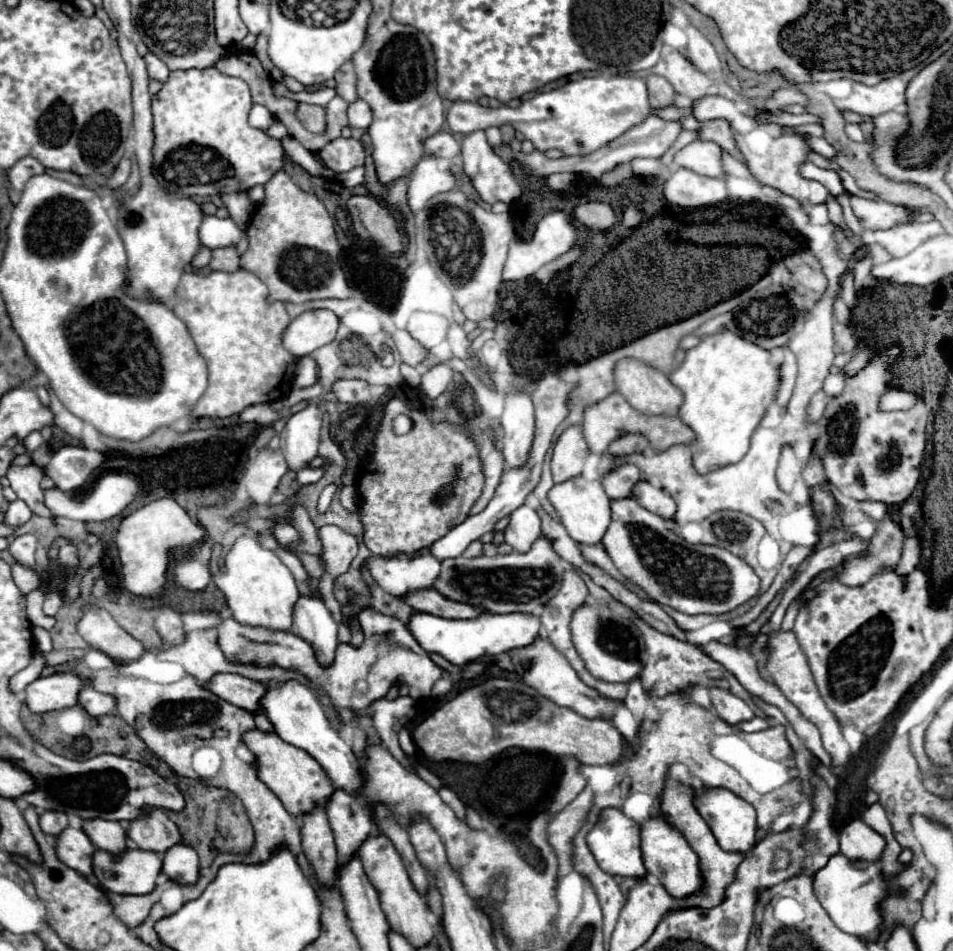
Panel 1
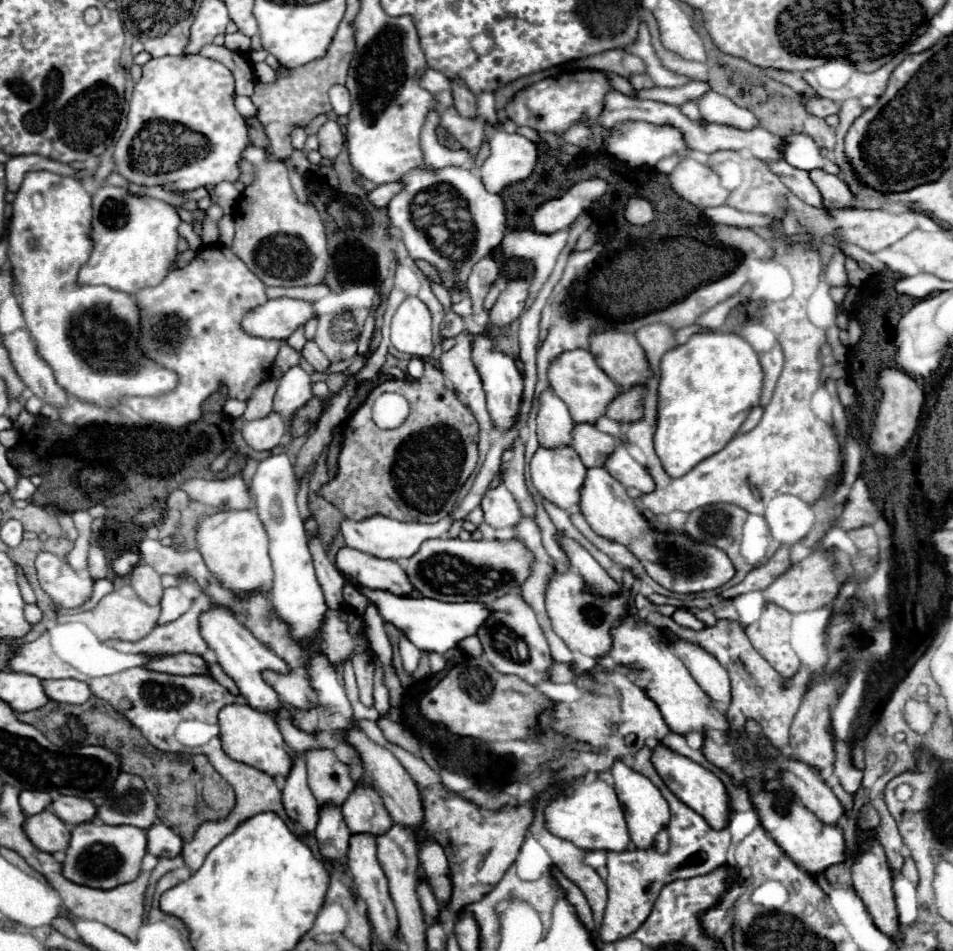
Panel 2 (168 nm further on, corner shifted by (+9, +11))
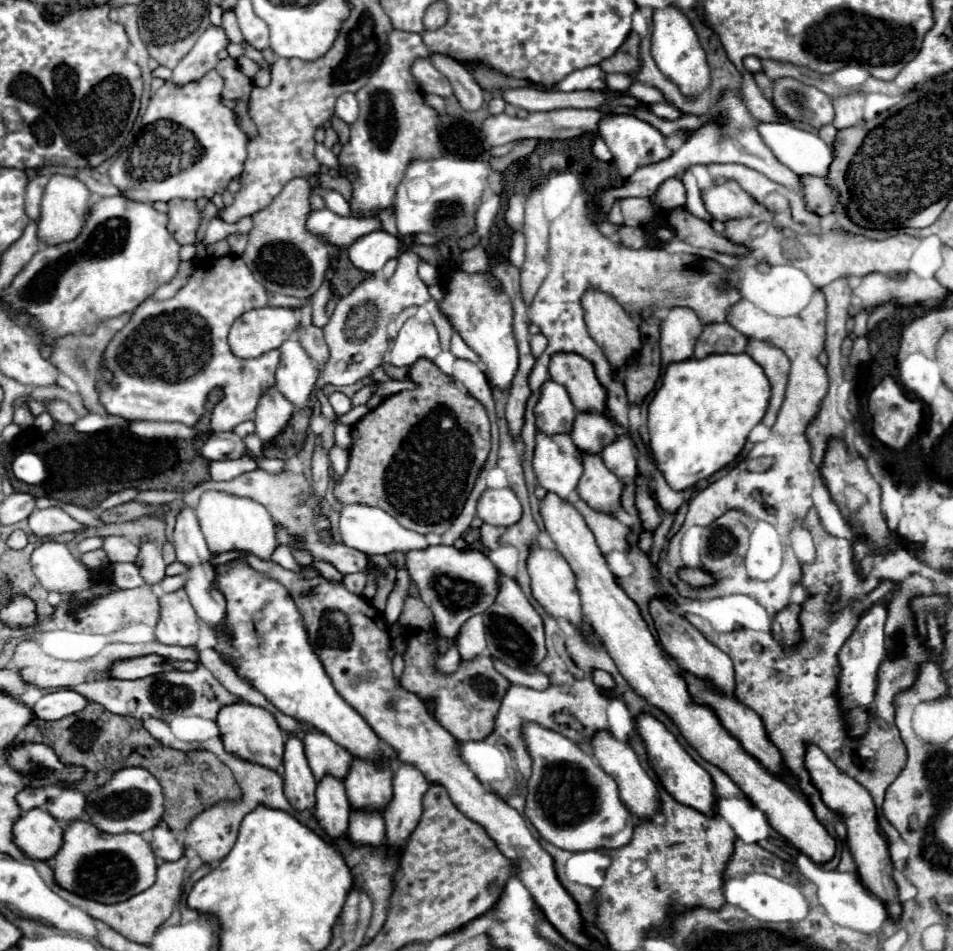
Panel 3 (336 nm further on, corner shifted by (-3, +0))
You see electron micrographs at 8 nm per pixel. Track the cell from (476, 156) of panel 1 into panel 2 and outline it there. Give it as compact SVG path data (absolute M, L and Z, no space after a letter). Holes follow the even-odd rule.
M452 81L452 89L456 111L466 119L476 119L476 97L468 91L468 87L462 81Z

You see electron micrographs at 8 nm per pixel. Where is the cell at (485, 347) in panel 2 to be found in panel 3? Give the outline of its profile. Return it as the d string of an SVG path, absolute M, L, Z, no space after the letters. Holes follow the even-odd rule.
M440 268L440 284L444 288L444 298L440 300L440 312L452 322L454 330L464 338L464 342L480 354L482 362L492 372L492 388L498 392L508 392L508 384L512 384L512 376L516 374L516 340L512 330L512 302L502 282L492 274L476 272L468 274L460 268Z

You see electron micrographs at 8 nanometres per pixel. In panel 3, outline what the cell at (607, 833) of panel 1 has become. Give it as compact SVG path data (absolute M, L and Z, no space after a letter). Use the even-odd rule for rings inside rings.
M524 722L520 730L532 758L524 814L540 836L570 852L620 848L628 844L636 828L636 816L620 800L616 782L600 768L592 752L536 722Z

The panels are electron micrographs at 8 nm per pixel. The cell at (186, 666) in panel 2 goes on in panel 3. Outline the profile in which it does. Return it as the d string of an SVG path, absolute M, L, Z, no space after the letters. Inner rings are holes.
M148 654L140 658L128 658L128 660L118 660L110 666L108 674L110 678L124 678L124 680L136 680L144 676L152 676L156 672L164 670L164 660L158 654Z

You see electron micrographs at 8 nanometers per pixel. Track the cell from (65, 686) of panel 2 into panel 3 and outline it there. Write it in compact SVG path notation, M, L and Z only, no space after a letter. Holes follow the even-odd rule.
M58 690L58 692L44 694L32 706L32 712L40 720L60 720L64 716L80 712L84 708L84 704L88 704L88 700L84 696L80 696L78 692L74 692L74 690Z

